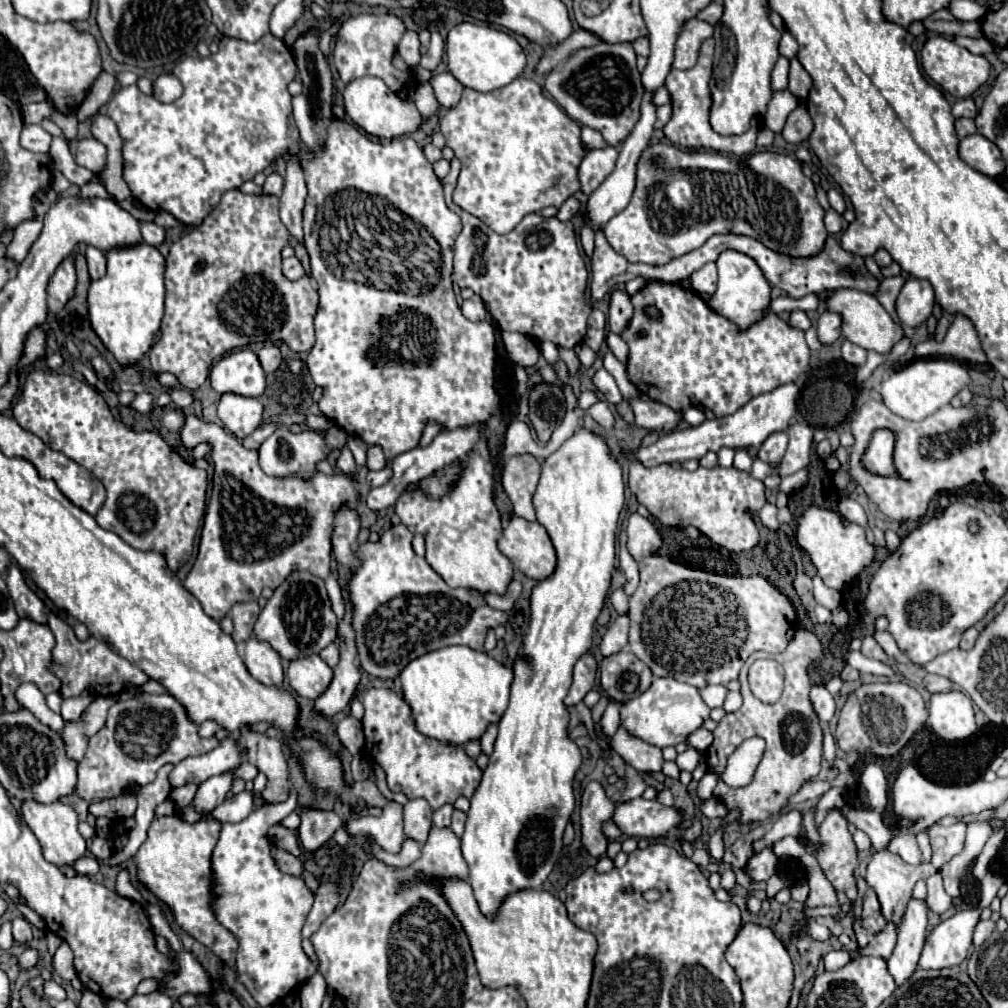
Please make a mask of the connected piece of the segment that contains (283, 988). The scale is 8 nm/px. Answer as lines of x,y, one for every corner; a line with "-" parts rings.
291,792
285,802
255,808
237,824
223,824
211,854
211,910
239,942
237,976
259,1006
275,1004
317,972
301,948
301,928
313,906
313,894
299,876
279,870
267,838
269,826
289,816
295,806
297,794

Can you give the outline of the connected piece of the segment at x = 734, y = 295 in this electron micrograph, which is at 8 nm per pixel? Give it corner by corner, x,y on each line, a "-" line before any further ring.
726,250
720,254
715,264
719,270
719,284
717,284
717,292
711,296
709,306
717,314
733,320
741,330
759,322
765,316
765,308
769,306
769,300
771,300
769,298
771,286
767,282
767,278
763,276
761,268
757,266
757,262
753,258
749,258
747,254

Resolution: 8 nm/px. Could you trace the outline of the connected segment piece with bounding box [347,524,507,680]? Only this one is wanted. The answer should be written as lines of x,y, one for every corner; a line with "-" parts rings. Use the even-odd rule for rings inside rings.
393,526
387,530
379,542
365,542
357,546
355,554
361,558
361,568
355,570
347,590
351,594
351,602
355,606
355,632
357,632
357,650
359,664
365,672
377,678
397,678
399,672
421,654
431,650
439,650
451,644
463,644
473,650
483,650
483,640
489,628
507,622
507,612
493,610
485,604
483,594
479,590
469,588
451,588
443,578
425,562
425,558
417,556
413,550
413,534
403,526

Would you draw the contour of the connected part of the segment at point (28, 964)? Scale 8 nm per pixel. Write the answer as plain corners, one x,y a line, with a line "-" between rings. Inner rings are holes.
25,950
21,956
19,956
19,966
23,970
31,970
35,964
37,964
37,950

